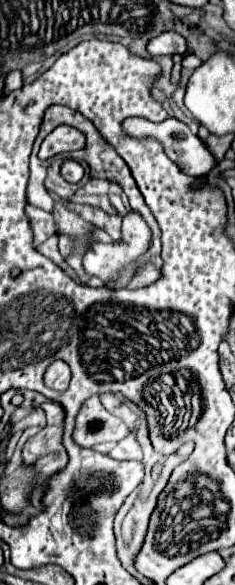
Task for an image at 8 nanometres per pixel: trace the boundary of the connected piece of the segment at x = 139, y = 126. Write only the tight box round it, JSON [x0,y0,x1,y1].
[124,117,216,175]

